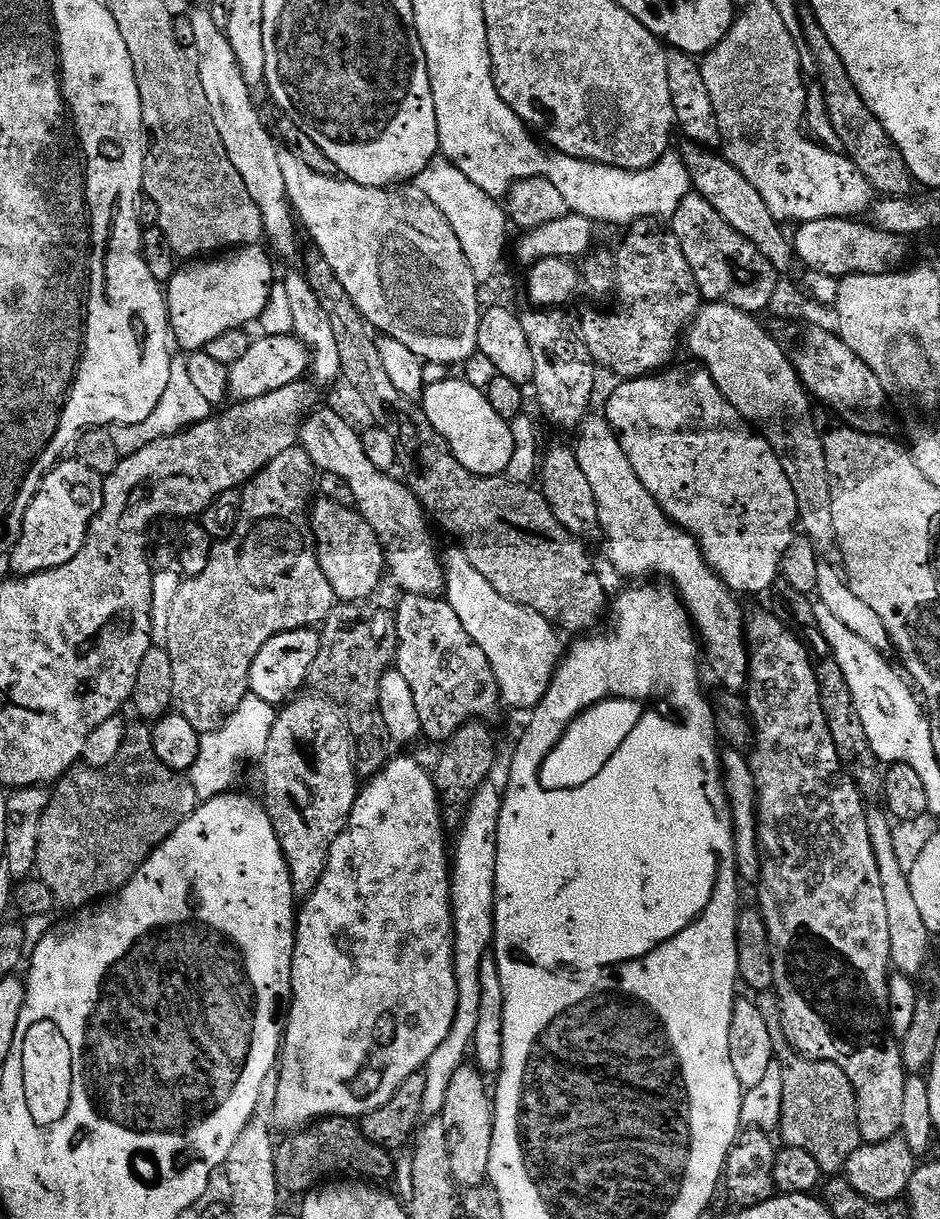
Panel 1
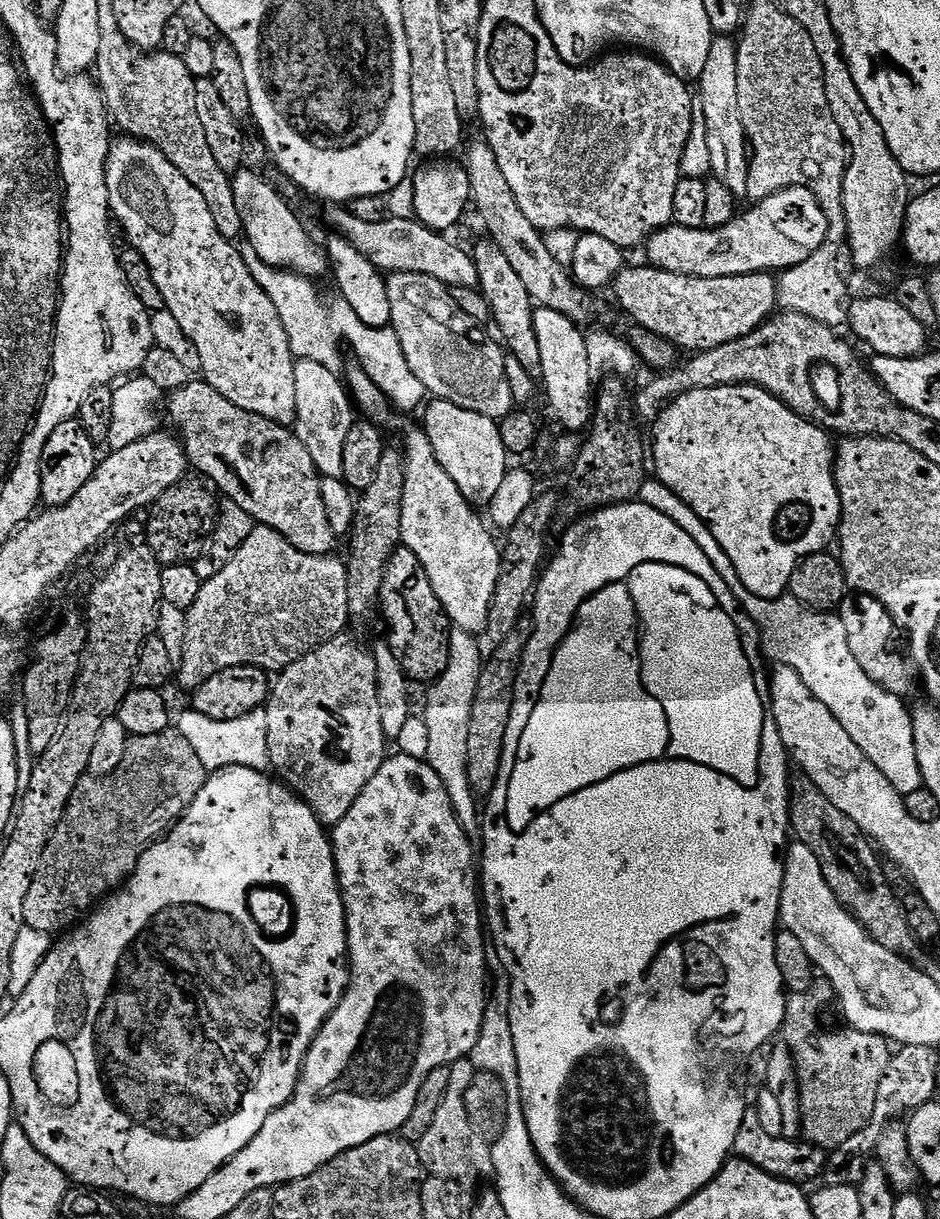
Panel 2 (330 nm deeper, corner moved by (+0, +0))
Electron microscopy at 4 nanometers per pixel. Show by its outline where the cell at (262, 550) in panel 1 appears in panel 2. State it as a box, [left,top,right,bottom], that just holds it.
[178,526,350,690]

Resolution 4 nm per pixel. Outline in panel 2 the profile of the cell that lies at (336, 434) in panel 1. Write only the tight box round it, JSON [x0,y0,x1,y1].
[106,139,296,425]

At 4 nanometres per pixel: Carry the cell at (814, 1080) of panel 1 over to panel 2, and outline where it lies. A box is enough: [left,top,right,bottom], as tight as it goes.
[782,979,890,1150]

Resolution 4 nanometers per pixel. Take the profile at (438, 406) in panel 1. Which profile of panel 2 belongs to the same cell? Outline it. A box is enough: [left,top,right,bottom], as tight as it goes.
[422,399,510,504]

